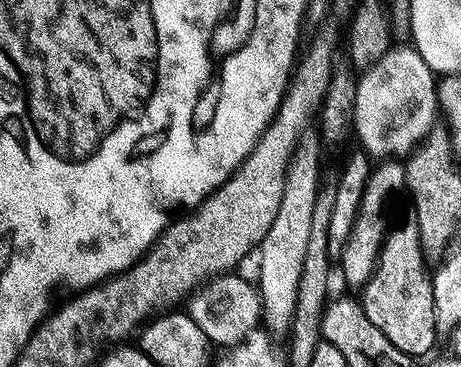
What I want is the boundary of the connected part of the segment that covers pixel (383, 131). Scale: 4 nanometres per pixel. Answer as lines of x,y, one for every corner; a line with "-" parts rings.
394,45
357,80
353,128
355,139
370,156
405,157
425,140
439,119
438,80
412,45

